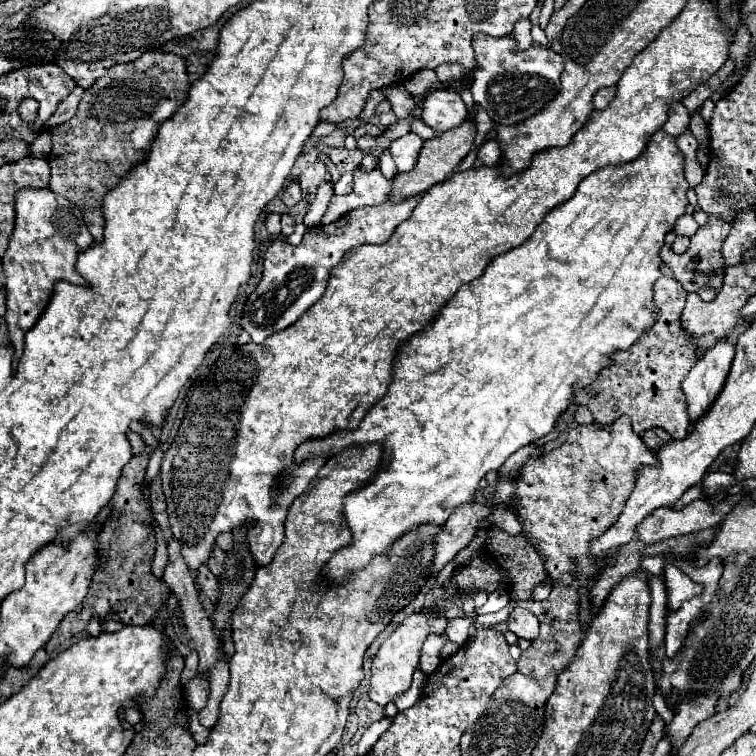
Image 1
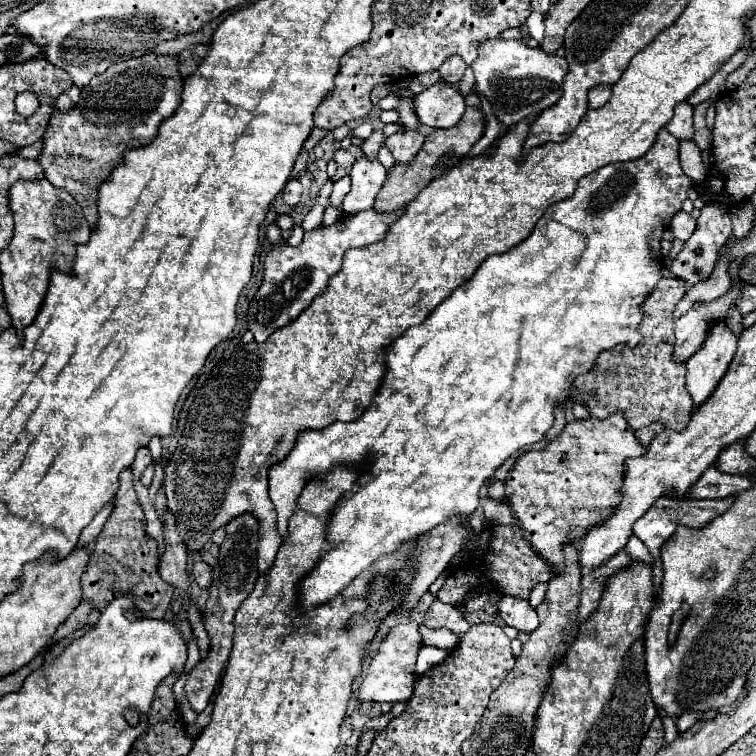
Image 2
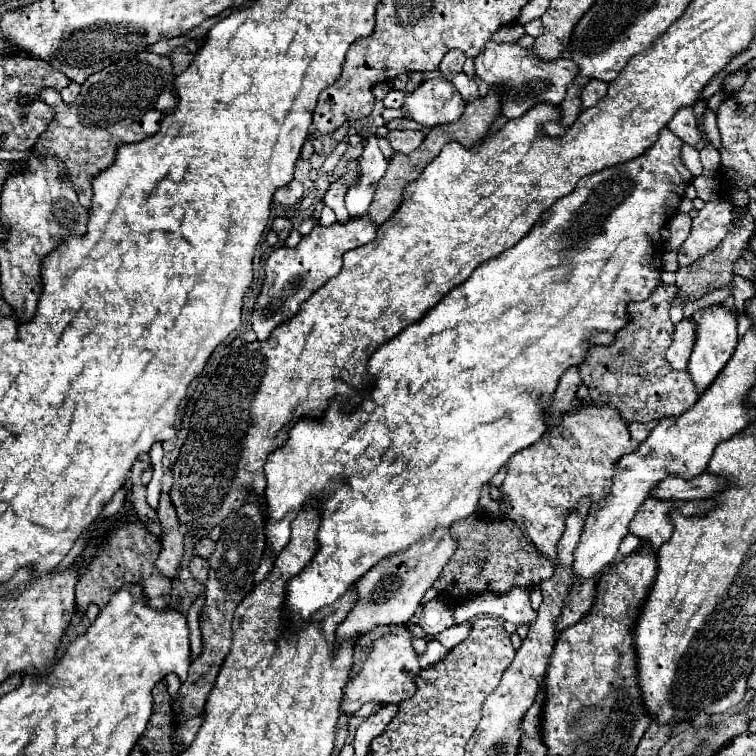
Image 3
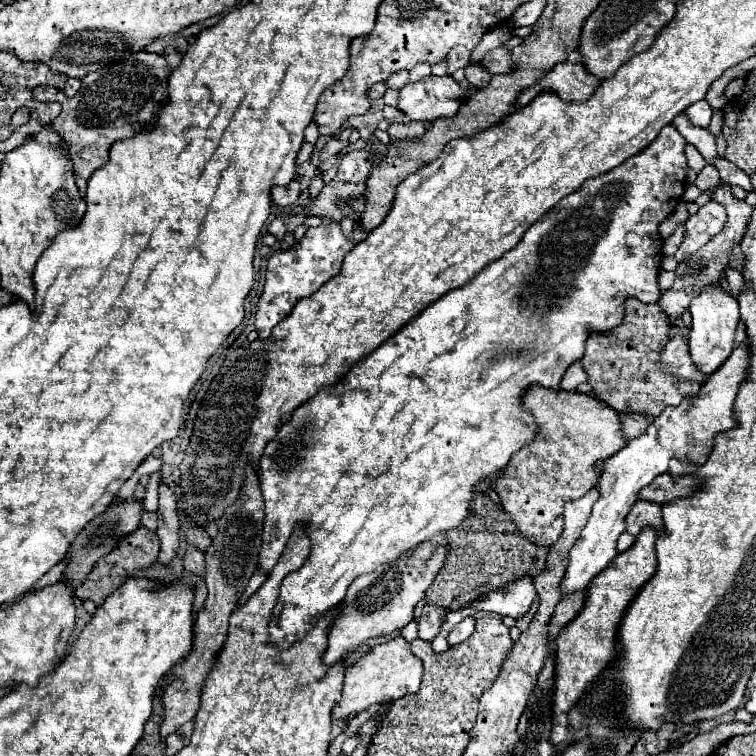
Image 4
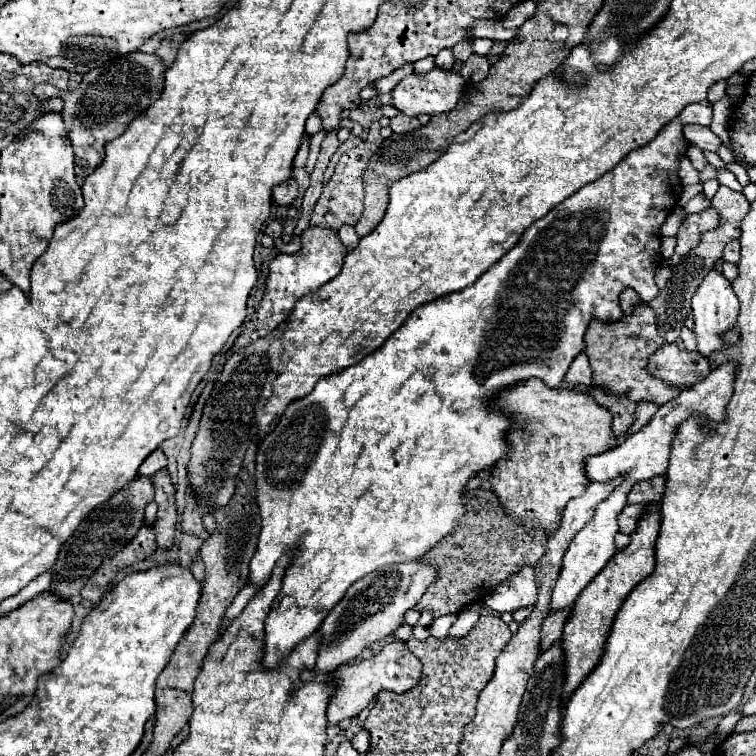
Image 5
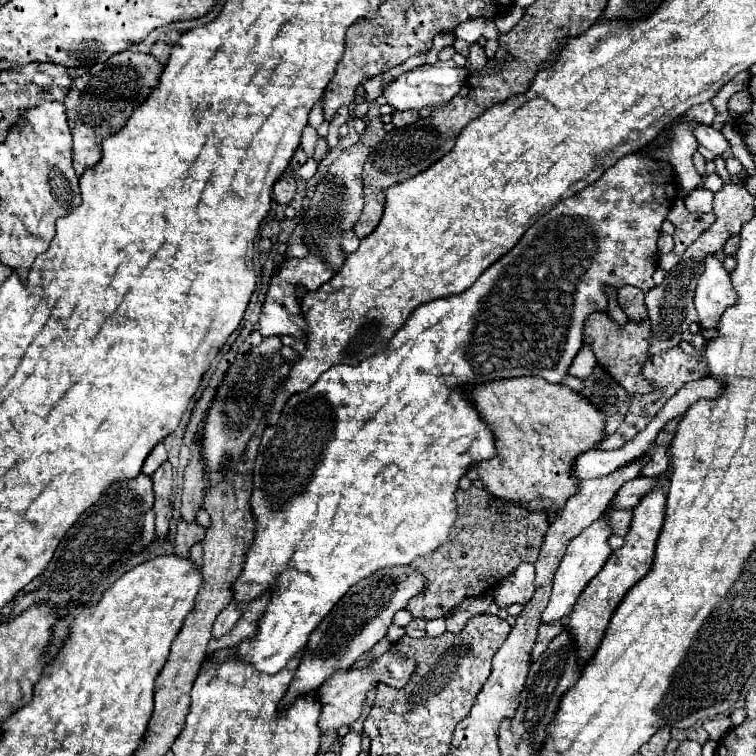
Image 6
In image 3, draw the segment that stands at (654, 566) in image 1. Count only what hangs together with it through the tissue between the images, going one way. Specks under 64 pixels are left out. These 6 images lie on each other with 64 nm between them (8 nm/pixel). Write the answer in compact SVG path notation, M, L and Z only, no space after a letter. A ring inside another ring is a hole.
M628 534L628 536L624 536L624 540L620 542L618 552L620 552L622 556L626 556L626 554L636 552L638 548L640 548L640 538L638 538L638 536L634 536L634 534Z

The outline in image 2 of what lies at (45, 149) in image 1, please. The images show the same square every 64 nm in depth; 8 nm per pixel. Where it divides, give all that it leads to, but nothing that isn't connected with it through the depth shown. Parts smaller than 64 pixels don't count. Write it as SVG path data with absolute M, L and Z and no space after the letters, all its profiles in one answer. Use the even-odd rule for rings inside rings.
M32 144L32 146L26 146L26 148L20 148L16 152L10 152L8 156L20 156L20 158L30 158L30 160L36 160L38 158L38 152L42 150L42 144Z

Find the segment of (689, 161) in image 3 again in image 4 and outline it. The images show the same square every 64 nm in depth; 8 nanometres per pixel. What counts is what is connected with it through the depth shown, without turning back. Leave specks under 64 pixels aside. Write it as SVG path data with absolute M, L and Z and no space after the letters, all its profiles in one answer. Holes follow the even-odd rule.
M686 146L686 158L688 158L688 166L694 168L696 172L700 172L704 166L706 166L706 160L702 158L702 154L694 148L694 146Z

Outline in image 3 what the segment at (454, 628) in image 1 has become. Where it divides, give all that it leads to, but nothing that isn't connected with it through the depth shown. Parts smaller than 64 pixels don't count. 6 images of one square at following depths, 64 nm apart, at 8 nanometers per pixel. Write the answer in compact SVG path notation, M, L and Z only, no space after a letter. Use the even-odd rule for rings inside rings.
M434 598L434 600L430 600L430 602L424 604L418 624L422 626L422 630L428 636L436 636L442 630L446 630L446 628L450 628L450 626L456 624L454 618L452 618L452 612L454 612L454 604L452 602Z

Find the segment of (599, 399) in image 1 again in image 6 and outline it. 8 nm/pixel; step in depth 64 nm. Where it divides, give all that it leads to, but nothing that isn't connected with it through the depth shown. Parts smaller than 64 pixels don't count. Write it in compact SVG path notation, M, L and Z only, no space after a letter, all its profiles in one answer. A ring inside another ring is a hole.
M594 312L584 322L584 342L590 344L596 360L606 366L606 370L626 388L628 394L646 392L646 388L650 388L648 380L642 376L642 366L648 358L648 322L618 328L618 324L610 322L604 312Z

